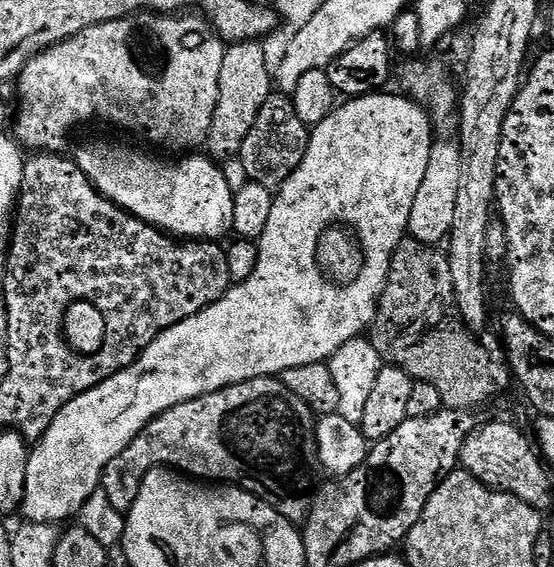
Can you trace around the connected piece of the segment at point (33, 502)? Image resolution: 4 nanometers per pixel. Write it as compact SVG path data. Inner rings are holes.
M386 92L371 93L369 97L354 97L343 102L344 106L336 107L332 110L328 117L322 119L311 130L308 138L308 146L306 147L306 155L302 159L302 163L294 171L294 175L290 175L290 179L286 179L286 183L280 186L278 192L272 199L272 210L270 211L270 220L266 223L266 231L262 231L262 235L258 239L260 246L260 254L258 255L258 267L254 267L254 275L250 275L250 279L233 284L228 292L224 294L222 299L218 299L210 307L206 307L202 311L198 311L198 315L190 315L190 319L182 319L182 323L178 323L174 327L170 327L166 331L162 331L154 339L154 343L150 343L150 347L146 347L146 351L142 351L142 355L130 367L126 367L122 371L118 371L110 379L106 379L98 387L94 387L90 391L86 391L82 395L78 395L74 399L70 399L70 403L66 403L66 407L62 407L62 411L58 411L58 415L54 415L54 423L50 423L50 427L46 431L46 435L39 443L29 452L28 466L26 467L26 495L24 496L24 504L22 513L25 513L29 522L37 521L43 525L51 525L53 523L61 523L67 517L72 517L92 496L97 496L100 487L100 476L106 467L106 463L110 463L110 459L114 459L114 455L122 455L122 451L126 451L126 447L144 428L150 424L158 415L162 415L166 411L170 411L170 407L178 407L178 403L186 403L190 399L198 399L207 393L213 393L219 389L225 389L231 385L237 385L243 381L250 379L258 379L259 377L275 377L279 378L286 371L290 371L290 367L306 367L306 363L318 363L319 361L327 362L328 358L335 355L338 347L342 347L346 343L350 343L354 338L361 336L371 326L372 320L376 318L378 306L380 304L380 296L384 290L384 285L388 282L390 275L390 263L394 259L394 251L406 240L408 233L408 224L410 223L410 211L414 208L414 198L418 195L418 187L422 187L422 179L426 179L426 163L430 163L430 151L432 150L432 142L434 140L434 126L429 110L425 106L409 99L404 95L393 95Z

